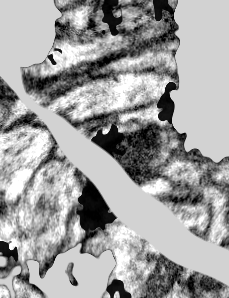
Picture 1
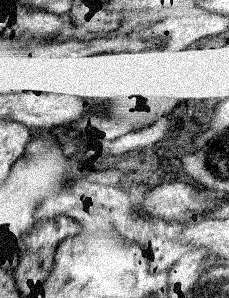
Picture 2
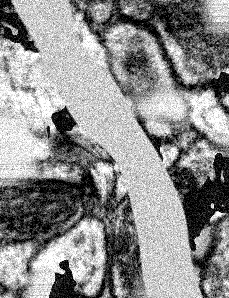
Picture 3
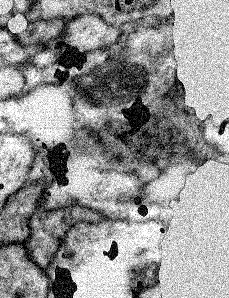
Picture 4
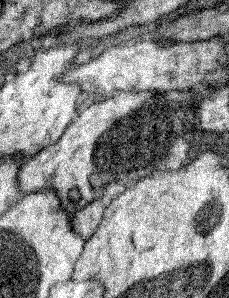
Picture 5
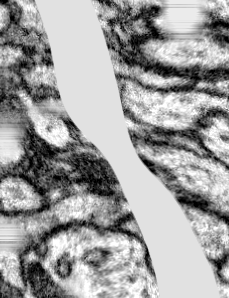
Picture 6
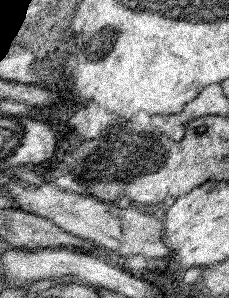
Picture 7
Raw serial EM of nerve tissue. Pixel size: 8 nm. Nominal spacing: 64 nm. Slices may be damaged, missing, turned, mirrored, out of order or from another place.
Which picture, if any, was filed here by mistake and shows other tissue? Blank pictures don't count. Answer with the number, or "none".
3

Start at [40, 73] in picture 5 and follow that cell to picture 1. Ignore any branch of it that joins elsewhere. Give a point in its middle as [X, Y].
[3, 167]

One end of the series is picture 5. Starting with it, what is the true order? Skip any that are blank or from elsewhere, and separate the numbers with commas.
5, 7, 1, 6, 2, 4

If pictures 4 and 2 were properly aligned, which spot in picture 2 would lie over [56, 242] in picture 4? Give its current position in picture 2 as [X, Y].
[37, 271]

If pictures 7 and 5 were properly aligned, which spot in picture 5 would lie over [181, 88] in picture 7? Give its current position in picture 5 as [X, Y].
[111, 225]

